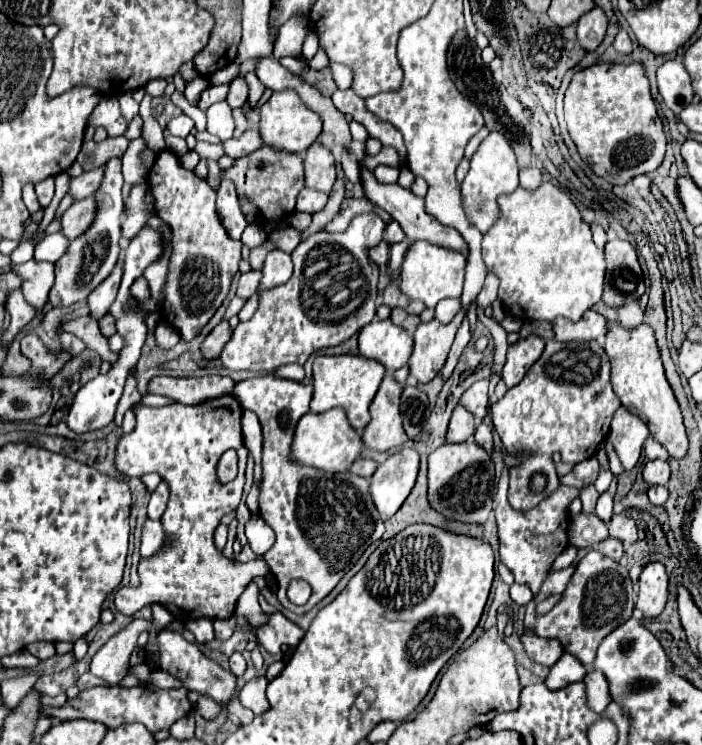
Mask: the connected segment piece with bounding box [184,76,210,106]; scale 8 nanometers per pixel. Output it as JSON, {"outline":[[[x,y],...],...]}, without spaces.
{"outline":[[[198,76],[196,80],[192,80],[192,82],[188,82],[186,84],[186,90],[184,90],[184,96],[186,96],[186,100],[192,104],[192,106],[196,106],[198,104],[198,100],[200,100],[200,94],[208,88],[208,80],[206,78],[202,78],[202,76]]]}

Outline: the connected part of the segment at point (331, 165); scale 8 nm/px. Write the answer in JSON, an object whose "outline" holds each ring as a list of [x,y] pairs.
{"outline":[[[314,142],[306,150],[304,158],[304,170],[306,170],[306,186],[320,192],[330,192],[332,184],[336,180],[336,162],[328,148],[324,148],[320,142]]]}

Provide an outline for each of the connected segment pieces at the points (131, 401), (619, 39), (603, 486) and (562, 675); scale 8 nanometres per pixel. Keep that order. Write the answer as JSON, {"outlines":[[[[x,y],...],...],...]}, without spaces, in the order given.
{"outlines":[[[[128,375],[123,394],[118,402],[116,414],[114,417],[114,423],[117,426],[121,427],[126,411],[130,409],[134,404],[140,402],[142,397],[143,396],[137,390],[136,378],[132,375]]],[[[620,30],[620,32],[618,32],[618,36],[616,36],[616,40],[614,40],[614,48],[616,48],[618,52],[622,52],[622,54],[630,54],[630,52],[632,52],[632,44],[630,44],[630,38],[628,38],[626,30]]],[[[600,466],[600,474],[598,474],[598,478],[596,478],[594,482],[596,490],[598,490],[598,492],[604,492],[604,490],[608,490],[608,486],[610,486],[612,478],[614,478],[614,474],[612,474],[608,468],[602,468],[602,466]]],[[[564,652],[560,656],[560,660],[550,668],[550,674],[544,682],[550,690],[558,690],[572,682],[580,682],[584,676],[586,676],[586,668],[580,664],[580,660],[576,660],[572,654]]]]}

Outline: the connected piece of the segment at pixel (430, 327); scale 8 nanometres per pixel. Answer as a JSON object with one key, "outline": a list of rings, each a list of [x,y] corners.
{"outline":[[[462,312],[450,322],[442,324],[436,318],[430,322],[420,322],[414,332],[414,352],[410,356],[410,376],[418,382],[430,382],[444,366],[454,334],[462,322]]]}

